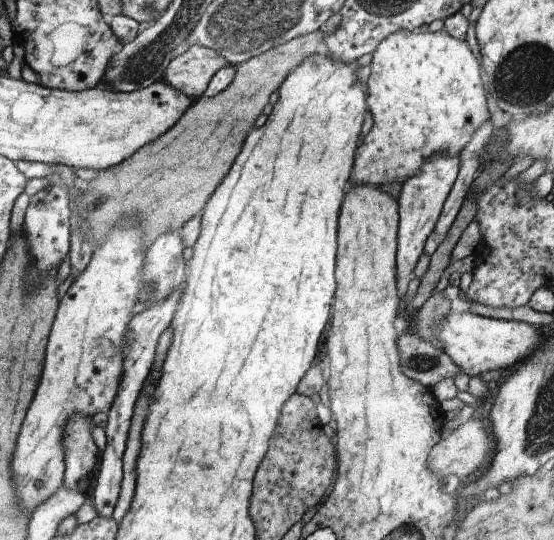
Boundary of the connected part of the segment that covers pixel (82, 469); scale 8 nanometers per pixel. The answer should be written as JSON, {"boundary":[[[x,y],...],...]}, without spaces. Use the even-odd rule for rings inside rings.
{"boundary":[[[73,415],[65,425],[64,448],[67,452],[67,473],[64,474],[66,487],[78,489],[79,481],[87,481],[89,471],[97,463],[97,447],[91,437],[91,425],[87,419]]]}

